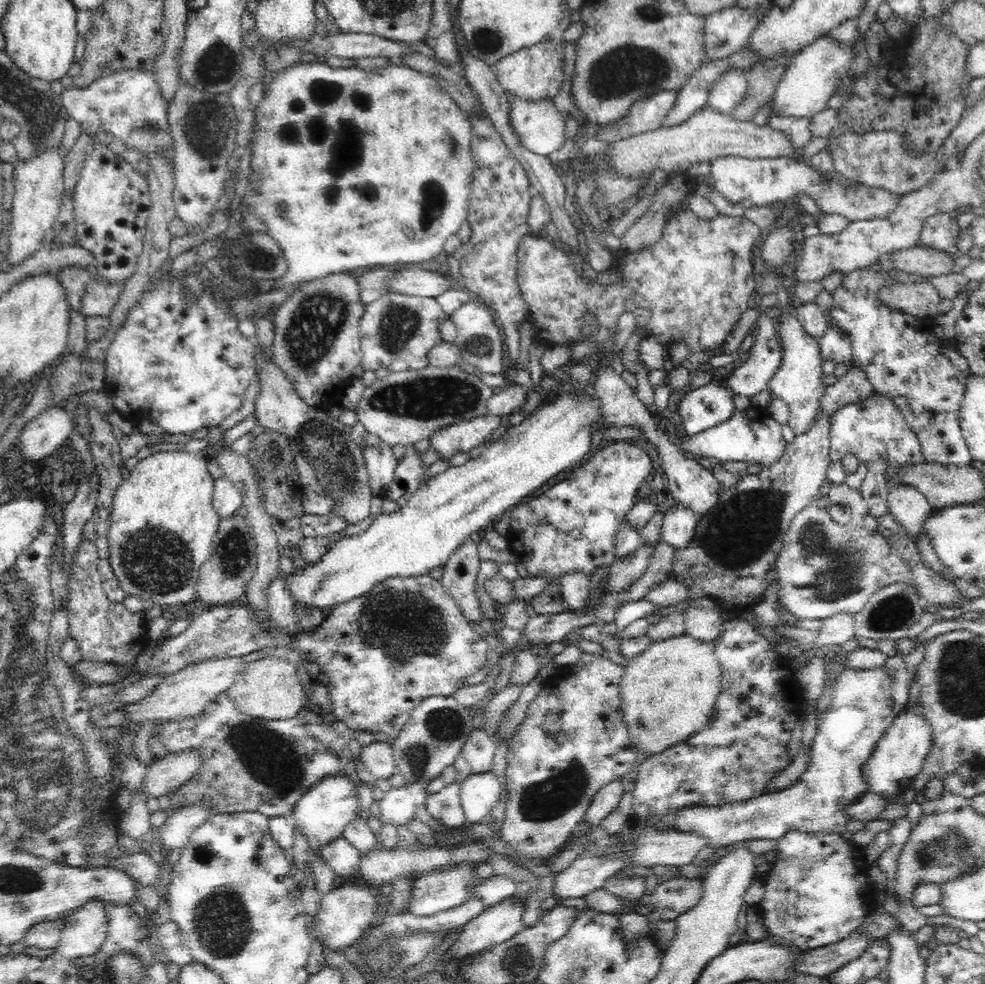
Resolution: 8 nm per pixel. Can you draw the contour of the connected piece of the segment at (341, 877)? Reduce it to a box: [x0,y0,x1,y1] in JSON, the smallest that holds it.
[320,836,361,883]

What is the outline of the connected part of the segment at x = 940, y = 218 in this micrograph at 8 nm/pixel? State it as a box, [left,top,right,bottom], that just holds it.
[917,209,962,258]

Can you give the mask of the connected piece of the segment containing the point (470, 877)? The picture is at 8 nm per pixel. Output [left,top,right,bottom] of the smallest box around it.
[404,862,484,917]

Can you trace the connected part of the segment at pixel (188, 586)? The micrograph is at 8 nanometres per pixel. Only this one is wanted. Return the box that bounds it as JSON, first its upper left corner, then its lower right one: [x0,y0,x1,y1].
[108,451,221,608]

